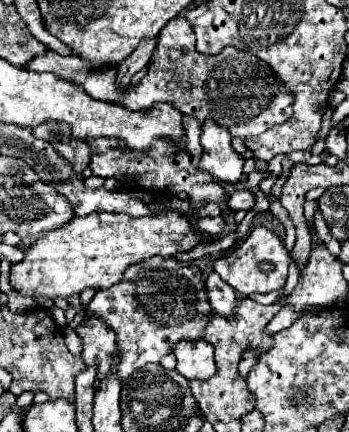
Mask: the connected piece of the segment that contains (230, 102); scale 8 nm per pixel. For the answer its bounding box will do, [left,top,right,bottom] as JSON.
[26,17,292,137]

